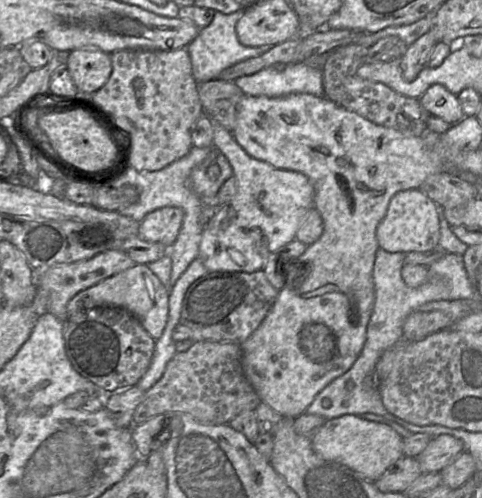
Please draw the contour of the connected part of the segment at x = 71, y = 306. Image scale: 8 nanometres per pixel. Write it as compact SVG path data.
M135 264L116 275L113 275L85 290L77 293L67 304L68 315L96 307L120 307L135 316L146 332L157 340L162 335L168 320L169 289L146 264Z

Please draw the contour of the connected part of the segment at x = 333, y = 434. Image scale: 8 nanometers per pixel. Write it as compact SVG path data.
M346 414L326 420L311 440L313 450L318 456L340 463L371 481L381 477L404 456L403 438L390 425L363 419L359 415Z

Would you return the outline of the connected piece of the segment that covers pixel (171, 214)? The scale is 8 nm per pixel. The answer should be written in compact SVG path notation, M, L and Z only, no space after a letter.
M167 206L148 213L139 224L139 236L169 249L182 226L184 212L179 207Z

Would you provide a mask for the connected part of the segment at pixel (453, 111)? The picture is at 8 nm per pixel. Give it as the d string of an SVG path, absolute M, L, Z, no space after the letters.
M431 85L419 98L419 101L430 115L450 125L458 123L464 117L457 95L449 92L443 85Z

